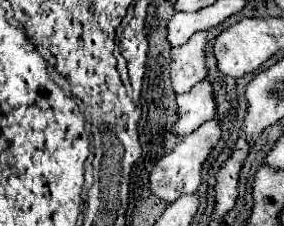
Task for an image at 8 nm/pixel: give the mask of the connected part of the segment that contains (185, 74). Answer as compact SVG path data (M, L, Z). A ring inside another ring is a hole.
M196 32L186 44L170 50L170 80L176 94L188 92L194 84L206 78L208 70L204 64L206 32Z

